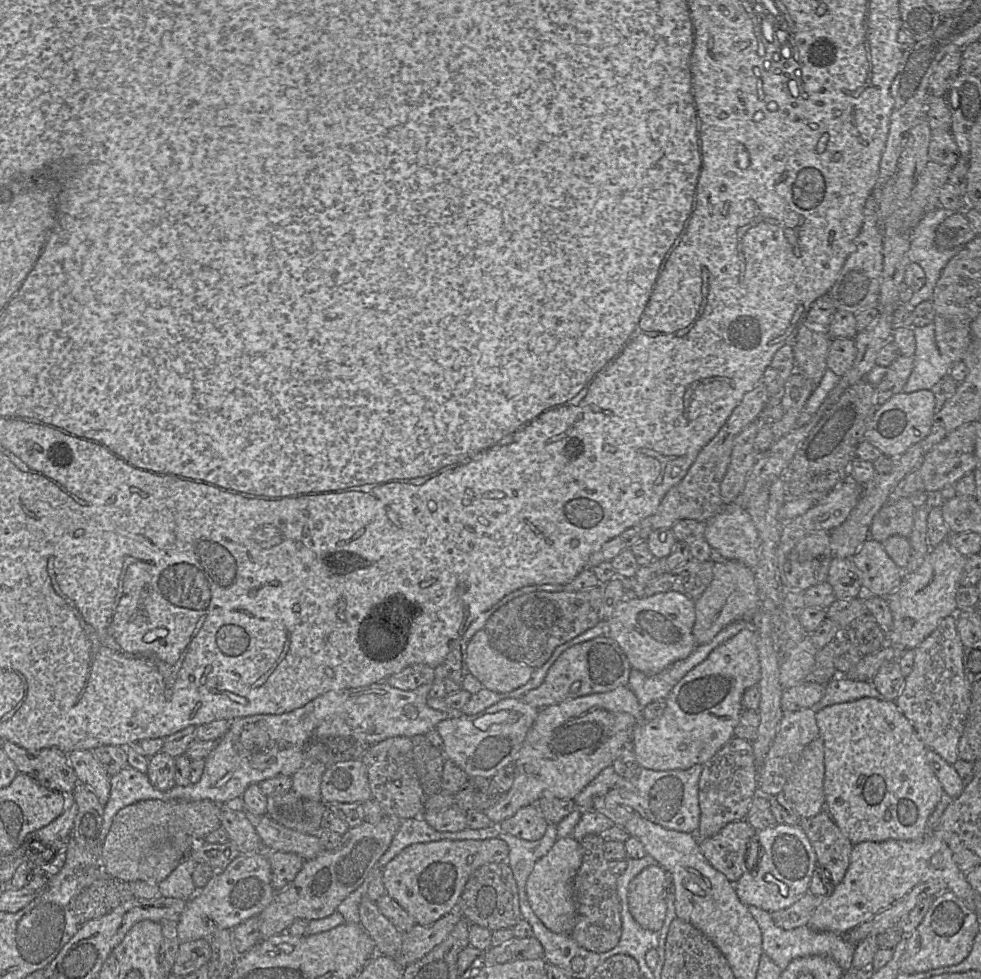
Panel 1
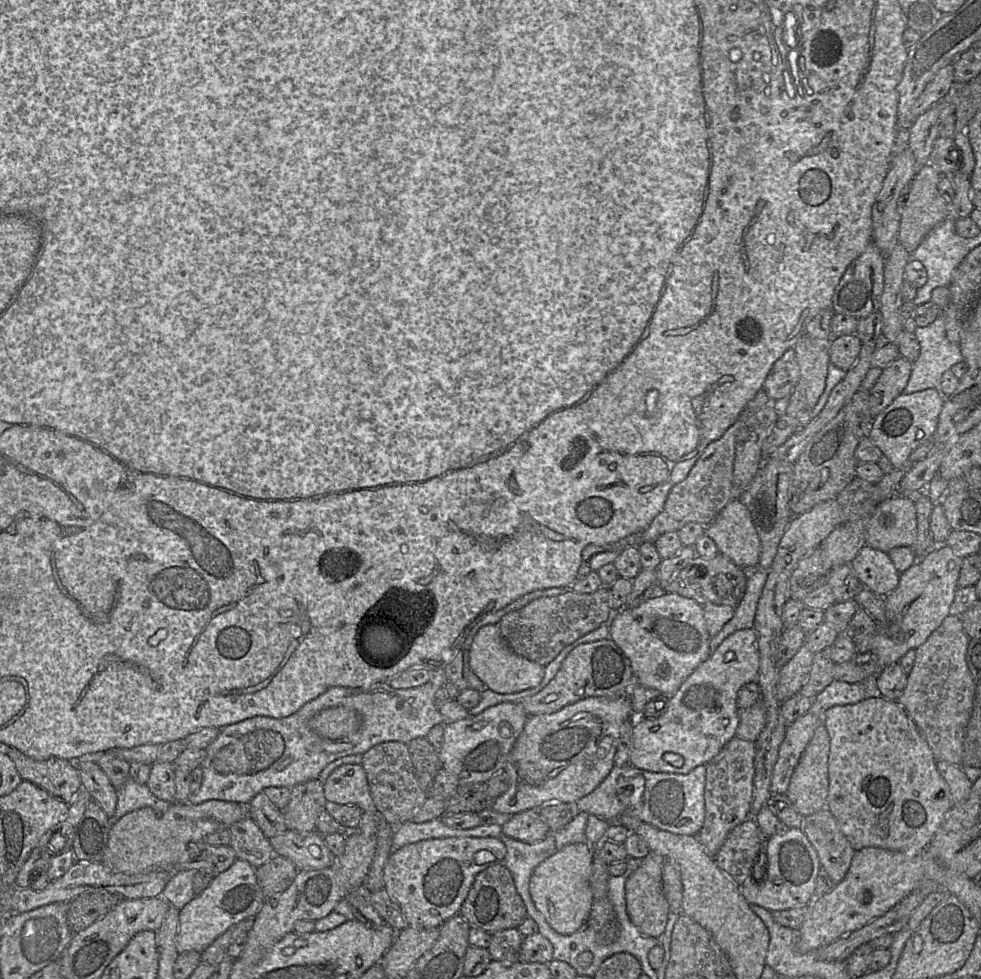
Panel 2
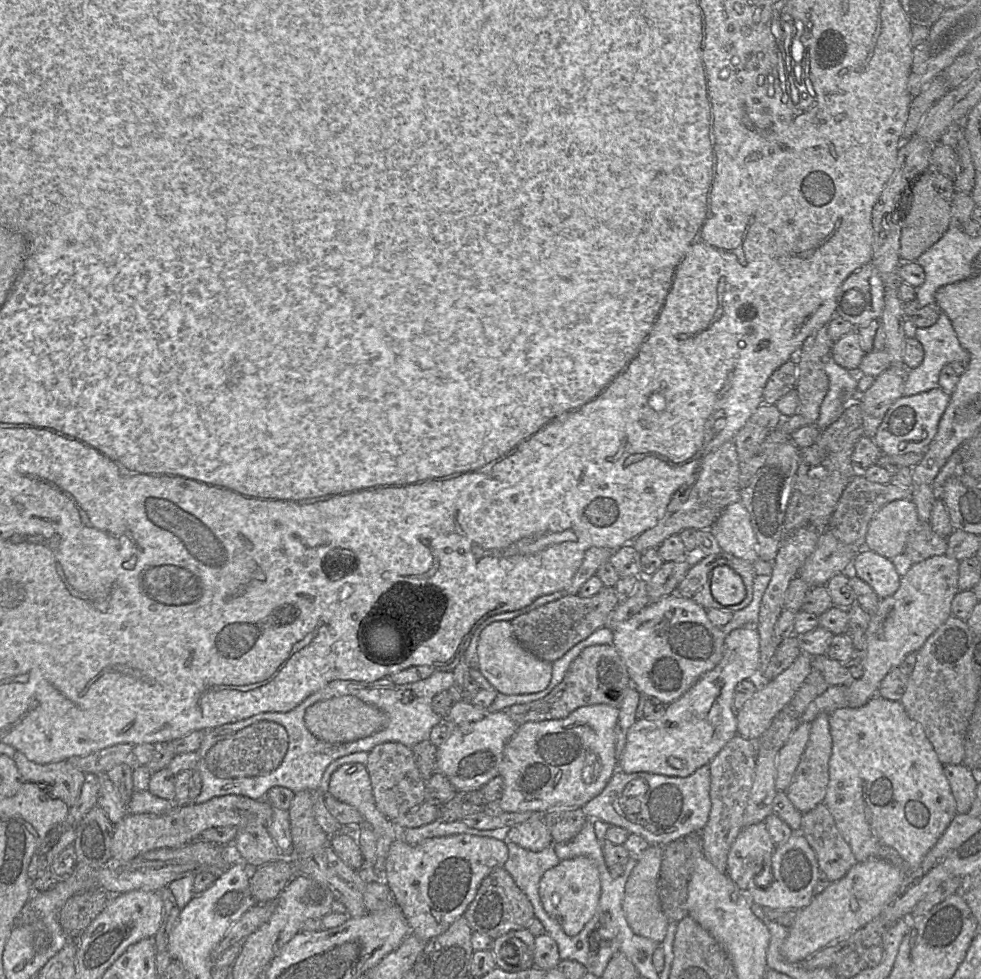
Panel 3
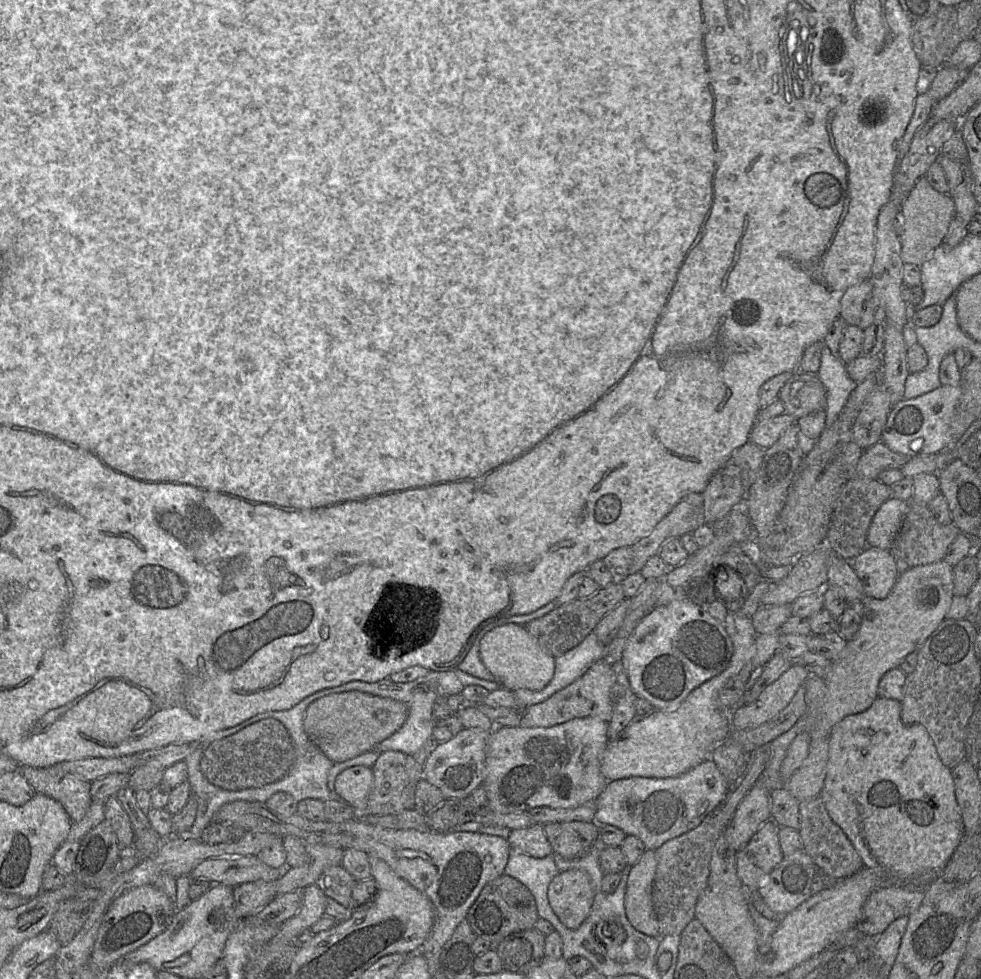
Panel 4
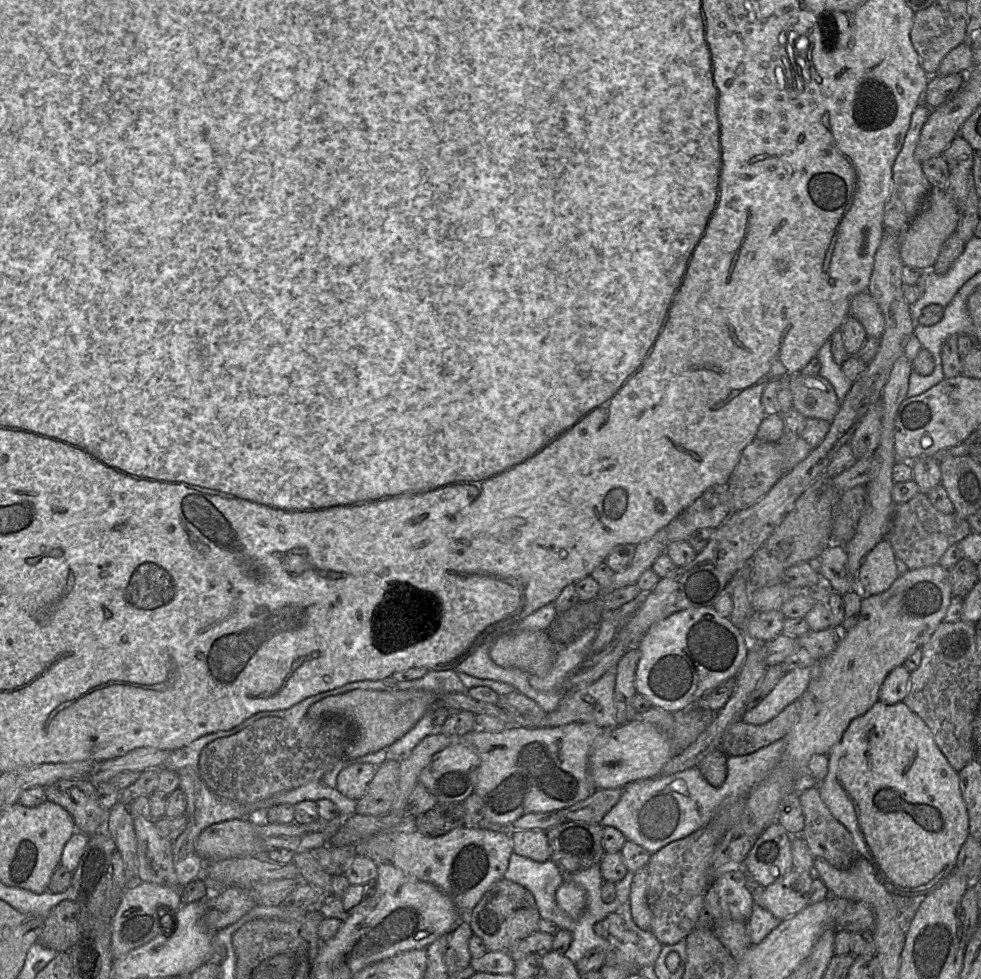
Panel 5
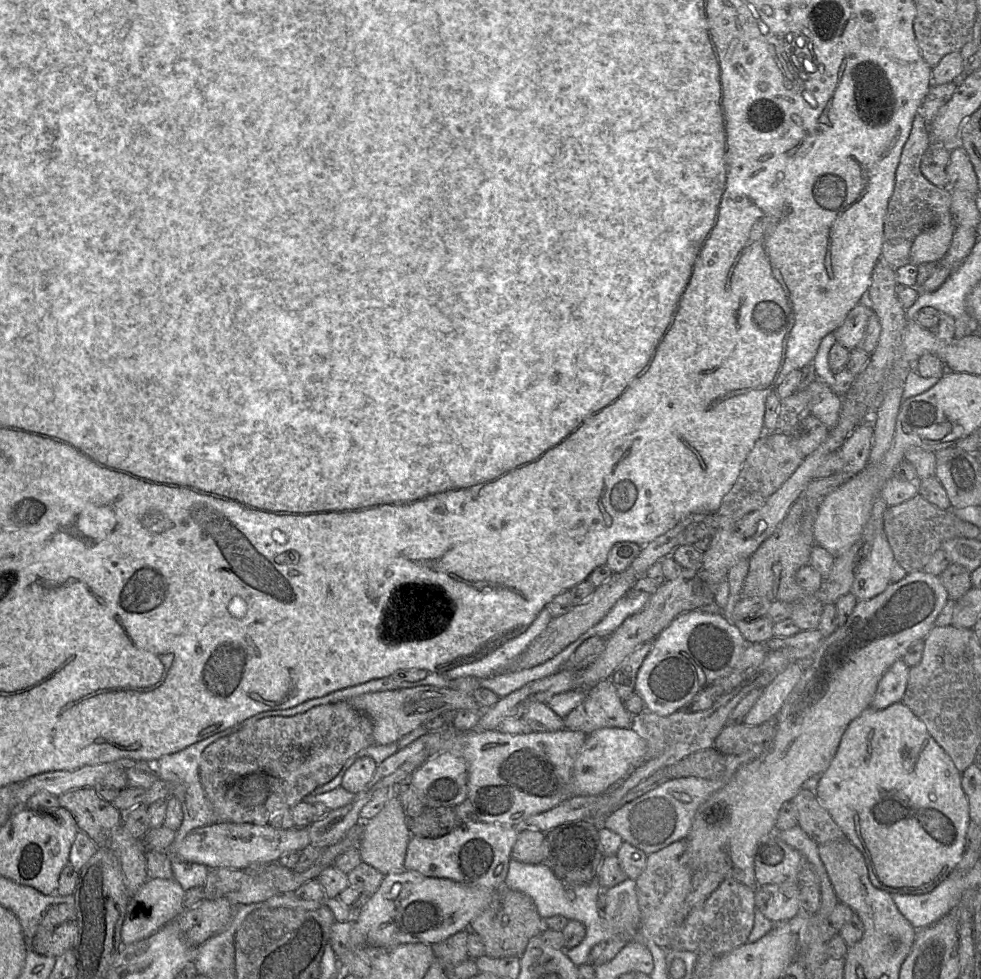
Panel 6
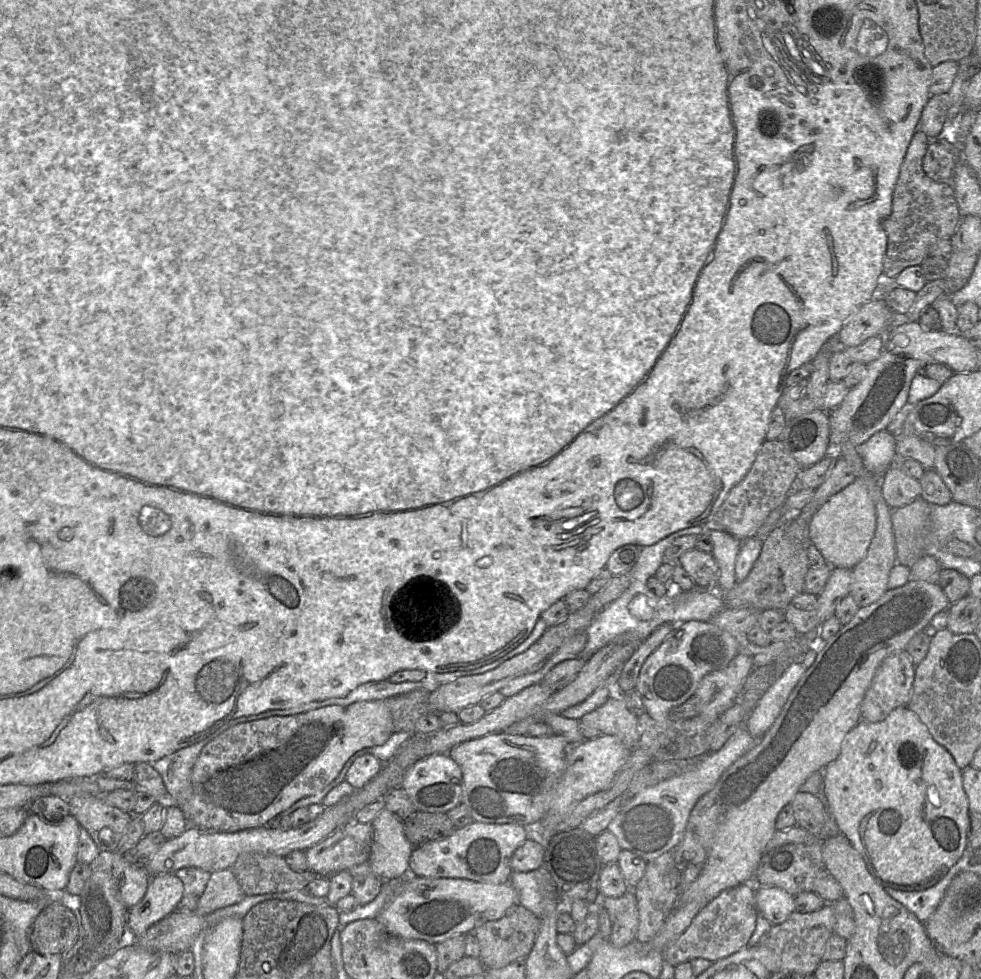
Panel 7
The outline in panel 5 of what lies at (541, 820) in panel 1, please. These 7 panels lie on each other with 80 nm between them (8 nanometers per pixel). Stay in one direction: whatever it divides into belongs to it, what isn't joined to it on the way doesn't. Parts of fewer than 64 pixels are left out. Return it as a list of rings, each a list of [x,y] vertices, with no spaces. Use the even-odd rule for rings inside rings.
[[[511,830],[513,852],[537,862],[550,859],[550,846],[544,830]]]

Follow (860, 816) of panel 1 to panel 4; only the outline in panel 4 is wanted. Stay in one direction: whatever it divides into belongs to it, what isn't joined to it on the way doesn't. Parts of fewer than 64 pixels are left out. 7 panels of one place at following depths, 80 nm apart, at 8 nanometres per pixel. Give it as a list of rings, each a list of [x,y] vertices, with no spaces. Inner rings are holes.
[[[877,697],[871,706],[863,712],[844,717],[835,724],[829,735],[827,772],[820,796],[831,819],[843,830],[864,867],[879,868],[878,876],[885,887],[902,889],[928,889],[942,874],[956,848],[965,834],[961,809],[955,796],[955,787],[951,769],[946,767],[937,752],[933,739],[926,728],[919,723],[904,724],[901,719],[902,704],[898,700]]]

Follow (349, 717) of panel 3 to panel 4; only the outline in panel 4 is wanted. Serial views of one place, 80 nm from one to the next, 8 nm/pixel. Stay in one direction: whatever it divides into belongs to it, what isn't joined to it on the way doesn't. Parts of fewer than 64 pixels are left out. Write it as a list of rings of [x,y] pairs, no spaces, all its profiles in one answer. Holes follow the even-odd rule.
[[[350,691],[325,696],[311,703],[304,713],[304,730],[333,762],[343,762],[372,751],[405,723],[407,706],[397,700]]]

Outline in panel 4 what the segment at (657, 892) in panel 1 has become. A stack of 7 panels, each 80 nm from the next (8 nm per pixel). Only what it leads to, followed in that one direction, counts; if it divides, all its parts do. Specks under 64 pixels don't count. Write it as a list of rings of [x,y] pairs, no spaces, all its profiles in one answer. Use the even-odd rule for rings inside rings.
[[[647,849],[633,865],[625,895],[625,911],[632,926],[639,932],[661,938],[659,922],[652,900],[652,887],[657,868],[656,852]]]

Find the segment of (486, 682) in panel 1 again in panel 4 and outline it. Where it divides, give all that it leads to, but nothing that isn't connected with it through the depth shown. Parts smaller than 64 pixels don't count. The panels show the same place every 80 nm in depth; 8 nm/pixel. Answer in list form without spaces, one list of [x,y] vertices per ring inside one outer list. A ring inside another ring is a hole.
[[[505,623],[488,630],[480,641],[480,657],[495,680],[510,691],[541,690],[551,681],[555,671],[555,657],[545,652],[526,625]]]

